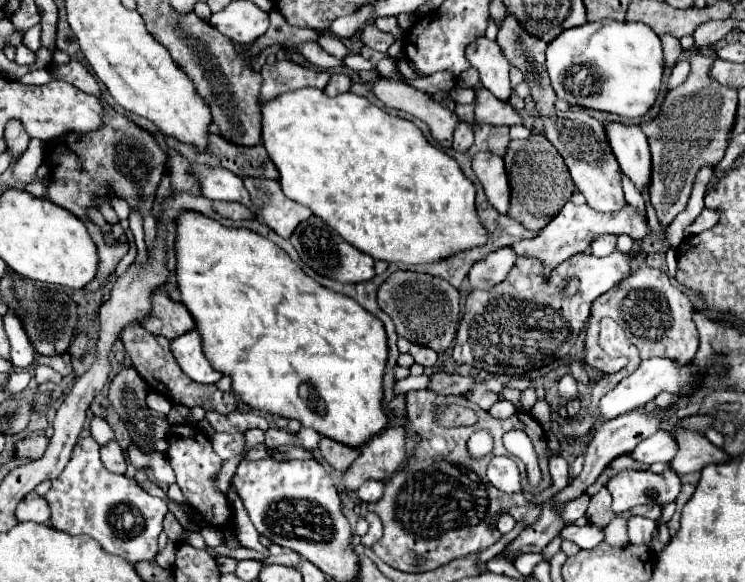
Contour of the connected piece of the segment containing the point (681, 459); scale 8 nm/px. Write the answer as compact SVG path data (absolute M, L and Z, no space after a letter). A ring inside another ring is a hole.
M662 421L660 429L672 433L678 443L678 451L668 463L668 467L674 469L678 475L700 471L710 463L728 461L726 453L722 453L718 447L714 447L702 433L694 433L694 431L676 427L672 421Z

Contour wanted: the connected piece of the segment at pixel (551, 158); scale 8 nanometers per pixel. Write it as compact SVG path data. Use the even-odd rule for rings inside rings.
M532 133L526 141L510 141L504 155L508 179L510 179L510 207L508 215L522 223L528 231L538 233L548 225L552 217L566 205L574 193L572 177L560 157L560 153L548 143L546 137Z

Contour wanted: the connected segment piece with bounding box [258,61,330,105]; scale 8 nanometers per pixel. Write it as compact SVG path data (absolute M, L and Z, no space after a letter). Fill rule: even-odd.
M278 61L274 65L264 65L262 67L262 89L258 93L258 103L266 103L270 99L276 99L278 95L286 93L286 91L296 91L302 87L316 87L316 89L324 89L330 73L328 71L320 71L320 69L306 69L300 67L292 61Z

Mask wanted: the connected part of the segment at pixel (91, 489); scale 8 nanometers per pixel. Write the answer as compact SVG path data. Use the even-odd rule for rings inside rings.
M78 439L78 445L74 447L74 453L66 465L66 469L52 481L50 491L44 495L52 509L50 517L50 527L64 531L68 535L88 535L96 539L104 551L124 557L128 563L138 563L138 561L152 561L158 553L158 535L162 531L162 519L168 513L168 507L162 499L148 495L144 489L138 487L134 479L128 479L126 475L116 475L110 473L102 461L100 461L100 445L92 439Z

